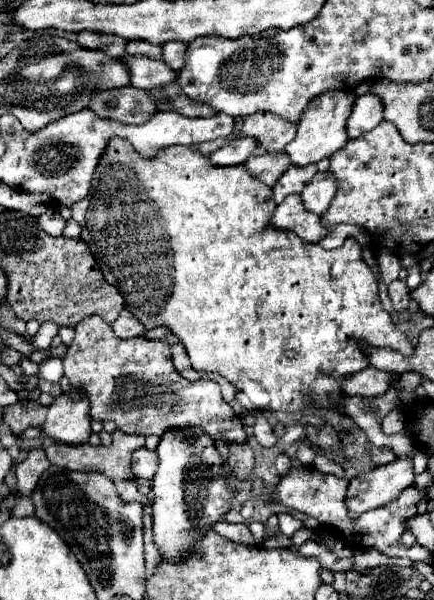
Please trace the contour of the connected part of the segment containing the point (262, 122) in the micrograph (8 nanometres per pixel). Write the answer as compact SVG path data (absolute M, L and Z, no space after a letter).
M254 113L243 119L243 127L237 137L254 137L259 141L259 145L265 147L269 153L279 153L285 149L285 145L295 137L297 125L279 119L277 115L271 113Z

